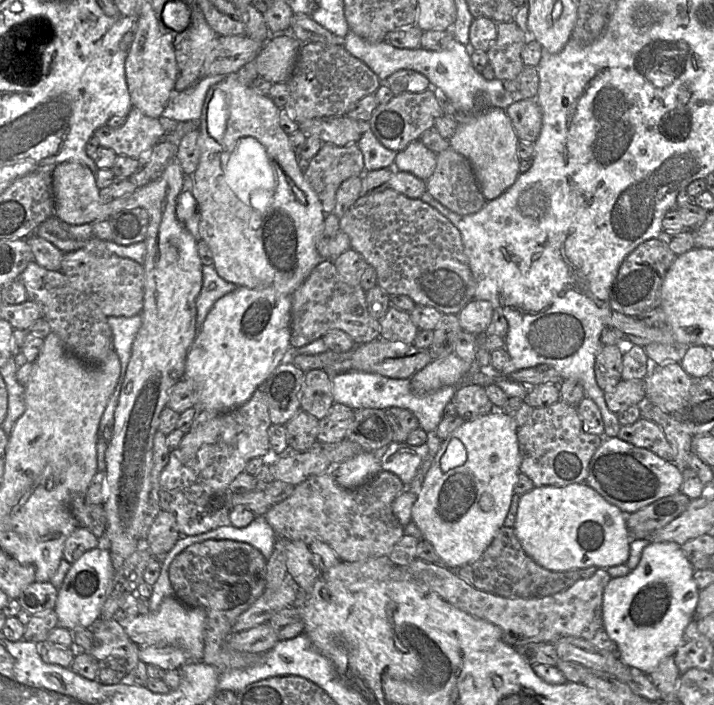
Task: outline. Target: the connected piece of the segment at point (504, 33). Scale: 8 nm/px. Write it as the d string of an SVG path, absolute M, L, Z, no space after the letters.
M514 21L497 23L497 37L486 52L496 79L518 80L524 69L522 52L528 37Z

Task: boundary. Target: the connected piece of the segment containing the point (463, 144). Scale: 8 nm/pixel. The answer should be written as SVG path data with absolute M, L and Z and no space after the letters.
M490 108L460 123L450 139L450 147L470 161L482 194L487 201L491 201L507 191L520 175L518 142L506 111L502 108Z

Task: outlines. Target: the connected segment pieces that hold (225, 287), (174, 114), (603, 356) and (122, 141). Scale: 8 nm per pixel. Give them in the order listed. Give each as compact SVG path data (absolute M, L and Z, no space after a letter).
M213 265L203 266L202 289L196 300L196 335L213 305L238 286L222 279Z
M222 74L206 76L192 87L175 92L162 115L178 122L198 121L208 90L226 76Z
M605 345L595 360L595 379L604 391L612 390L622 380L623 354L617 345Z
M133 106L123 126L111 128L105 124L95 131L94 136L101 147L113 150L117 156L138 159L161 141L165 134L159 119L148 117Z

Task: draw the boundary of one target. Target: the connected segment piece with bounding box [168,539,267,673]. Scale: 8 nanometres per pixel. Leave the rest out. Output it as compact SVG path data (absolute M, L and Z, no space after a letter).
M209 539L194 543L182 550L169 566L172 595L184 605L202 608L206 612L205 646L201 661L214 666L220 673L249 667L261 659L261 654L231 649L227 640L233 634L232 627L236 619L263 594L266 588L266 564L267 559L263 554L248 543L228 539Z

